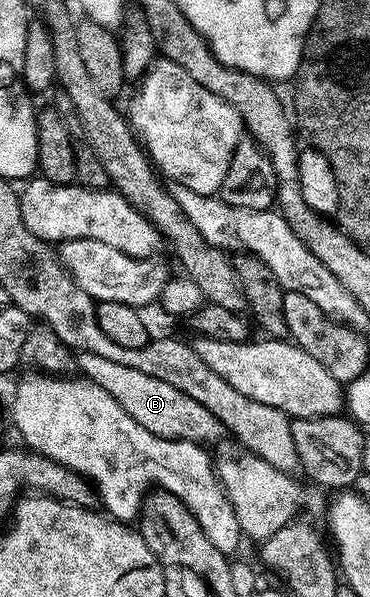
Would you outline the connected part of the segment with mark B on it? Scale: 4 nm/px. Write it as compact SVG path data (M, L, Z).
M82 352L76 357L76 367L81 368L80 375L86 380L103 386L143 430L151 430L159 438L168 440L186 440L202 446L210 446L216 440L227 436L227 429L221 424L203 402L195 402L195 398L183 394L183 390L175 390L171 382L155 378L151 374L143 374L143 370L135 370L135 366L123 366L123 362L111 362L111 358L102 358L99 354Z

